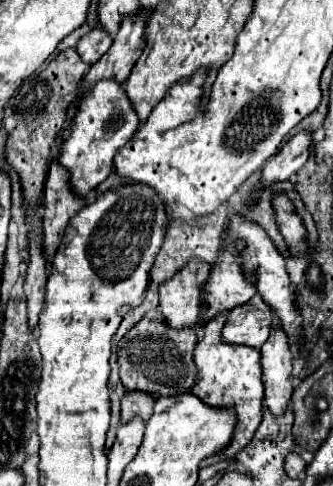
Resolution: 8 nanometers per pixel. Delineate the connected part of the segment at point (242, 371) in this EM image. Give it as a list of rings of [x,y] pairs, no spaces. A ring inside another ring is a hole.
[[[219,314],[213,322],[205,324],[205,336],[195,346],[195,354],[193,354],[193,362],[197,366],[197,378],[191,388],[191,394],[195,394],[203,404],[211,408],[225,408],[225,406],[233,408],[237,416],[237,424],[231,442],[219,454],[205,458],[201,462],[201,468],[211,466],[219,460],[233,458],[243,446],[249,444],[263,418],[263,382],[261,382],[261,364],[259,364],[261,354],[259,350],[249,346],[229,346],[221,342],[223,324],[225,324],[225,314]]]

